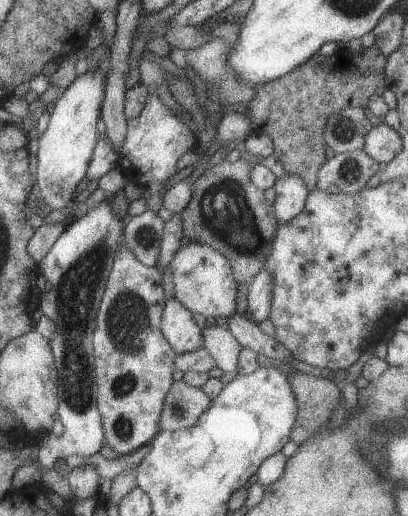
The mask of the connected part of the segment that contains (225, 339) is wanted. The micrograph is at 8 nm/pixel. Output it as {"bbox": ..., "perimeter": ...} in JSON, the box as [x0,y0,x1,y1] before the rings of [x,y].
{"bbox":[201,325,242,374],"perimeter":[[[204,325],[201,329],[203,344],[214,358],[214,364],[221,372],[236,374],[237,357],[242,347],[227,329],[218,325]]]}

